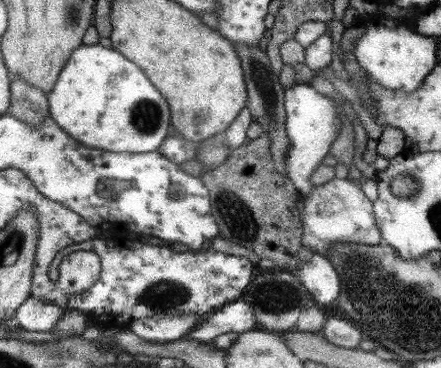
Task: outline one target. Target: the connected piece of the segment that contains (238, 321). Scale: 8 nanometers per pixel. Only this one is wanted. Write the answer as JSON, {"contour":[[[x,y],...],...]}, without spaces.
{"contour":[[[244,299],[236,300],[202,319],[186,338],[210,344],[220,335],[231,332],[242,334],[256,329],[257,326],[254,309]]]}

